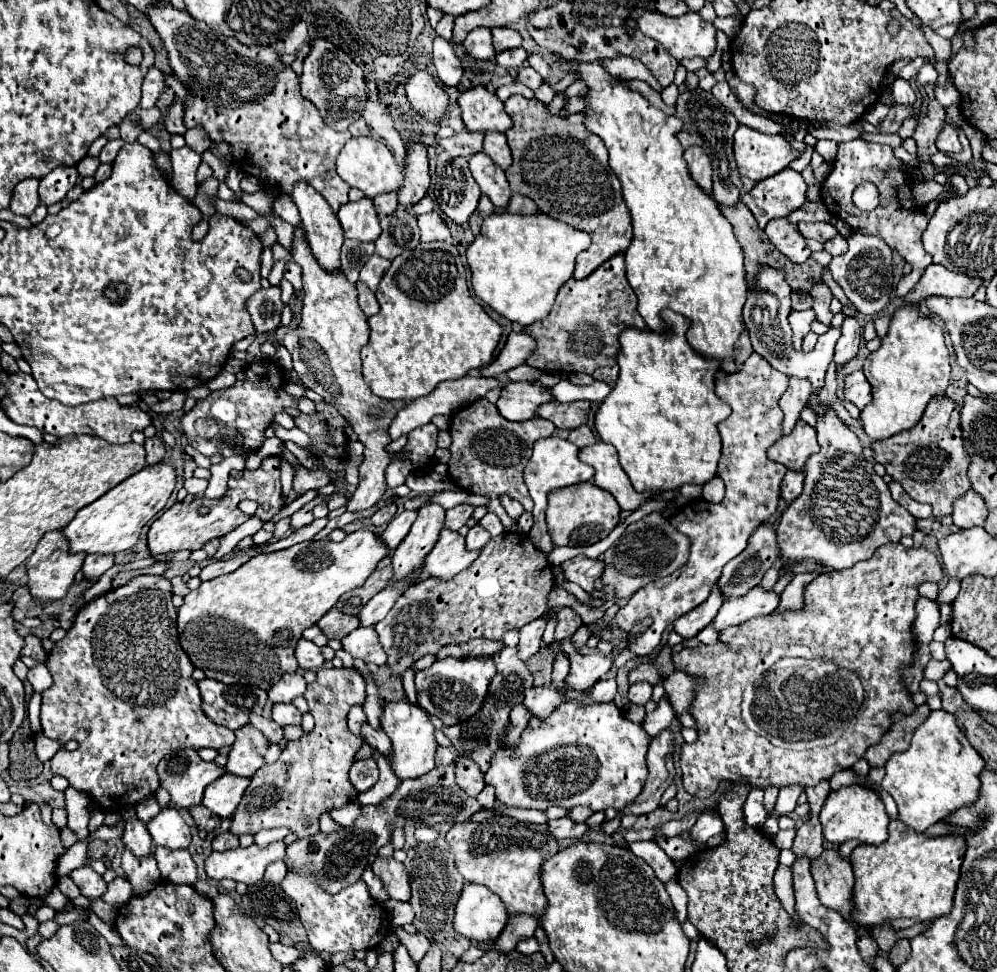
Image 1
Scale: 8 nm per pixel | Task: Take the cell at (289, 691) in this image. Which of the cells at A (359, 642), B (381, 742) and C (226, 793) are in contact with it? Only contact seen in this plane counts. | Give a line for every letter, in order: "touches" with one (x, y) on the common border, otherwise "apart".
A: apart
B: apart
C: apart

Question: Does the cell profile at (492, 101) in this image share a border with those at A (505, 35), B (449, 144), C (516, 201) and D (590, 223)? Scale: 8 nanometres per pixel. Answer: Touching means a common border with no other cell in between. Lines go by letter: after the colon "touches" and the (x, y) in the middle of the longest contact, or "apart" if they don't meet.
A: apart
B: touches (474, 130)
C: apart
D: touches (509, 115)

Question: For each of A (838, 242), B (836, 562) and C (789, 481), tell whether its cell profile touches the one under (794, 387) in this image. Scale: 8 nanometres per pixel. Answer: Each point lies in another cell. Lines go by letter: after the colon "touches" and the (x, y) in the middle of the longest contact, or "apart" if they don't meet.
A: apart
B: touches (808, 397)
C: apart

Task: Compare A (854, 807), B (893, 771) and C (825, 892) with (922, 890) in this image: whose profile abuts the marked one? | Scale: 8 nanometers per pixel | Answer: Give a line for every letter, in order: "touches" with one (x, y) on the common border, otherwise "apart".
A: touches (881, 842)
B: touches (909, 827)
C: touches (852, 888)

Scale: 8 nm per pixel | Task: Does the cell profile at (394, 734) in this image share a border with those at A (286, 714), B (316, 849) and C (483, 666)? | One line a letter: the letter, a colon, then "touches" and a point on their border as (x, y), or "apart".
A: apart
B: touches (419, 776)
C: touches (423, 709)

